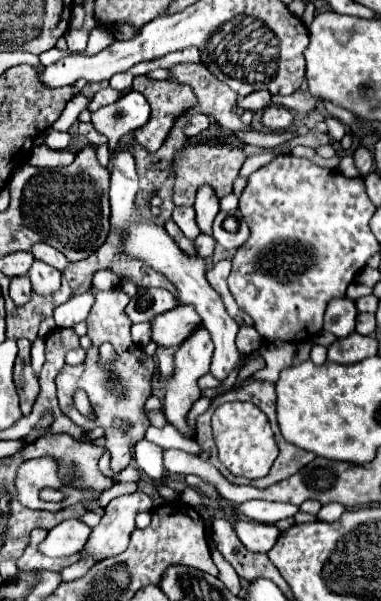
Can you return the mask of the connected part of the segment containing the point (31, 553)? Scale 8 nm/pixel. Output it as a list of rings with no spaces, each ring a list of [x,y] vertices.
[[[34,530],[34,532],[32,532],[30,544],[28,544],[28,548],[24,550],[22,558],[18,560],[18,568],[26,568],[26,570],[38,568],[38,570],[54,570],[54,572],[60,572],[60,570],[64,570],[66,566],[70,566],[70,564],[74,564],[74,562],[80,560],[80,554],[72,554],[70,558],[48,558],[48,556],[44,556],[44,554],[38,550],[38,546],[40,546],[40,542],[42,542],[44,538],[46,538],[46,530]]]

